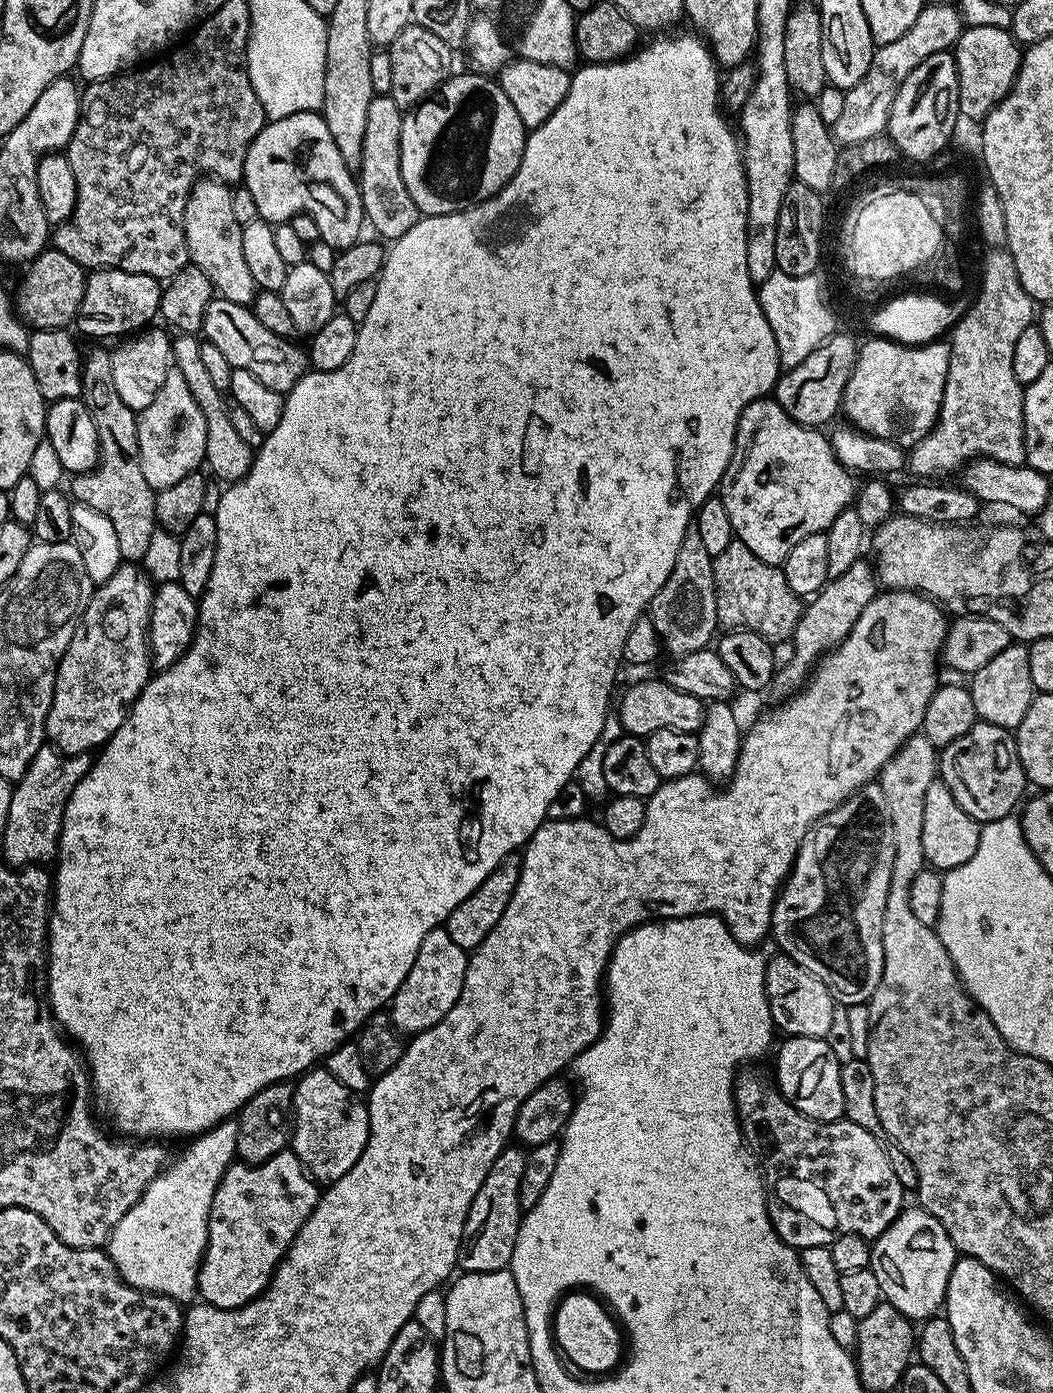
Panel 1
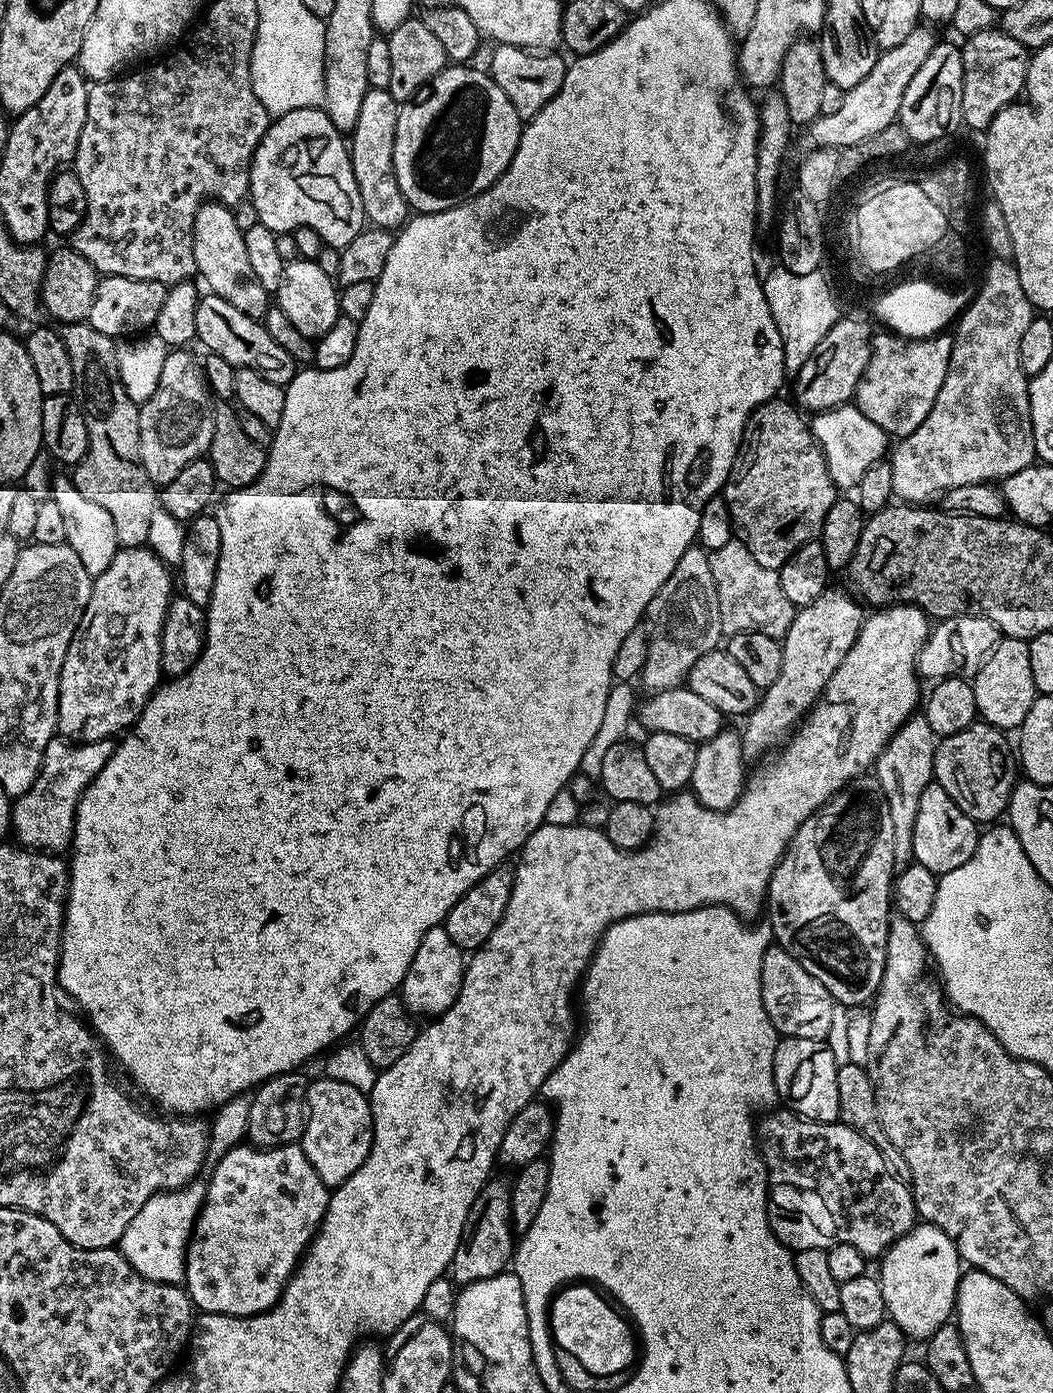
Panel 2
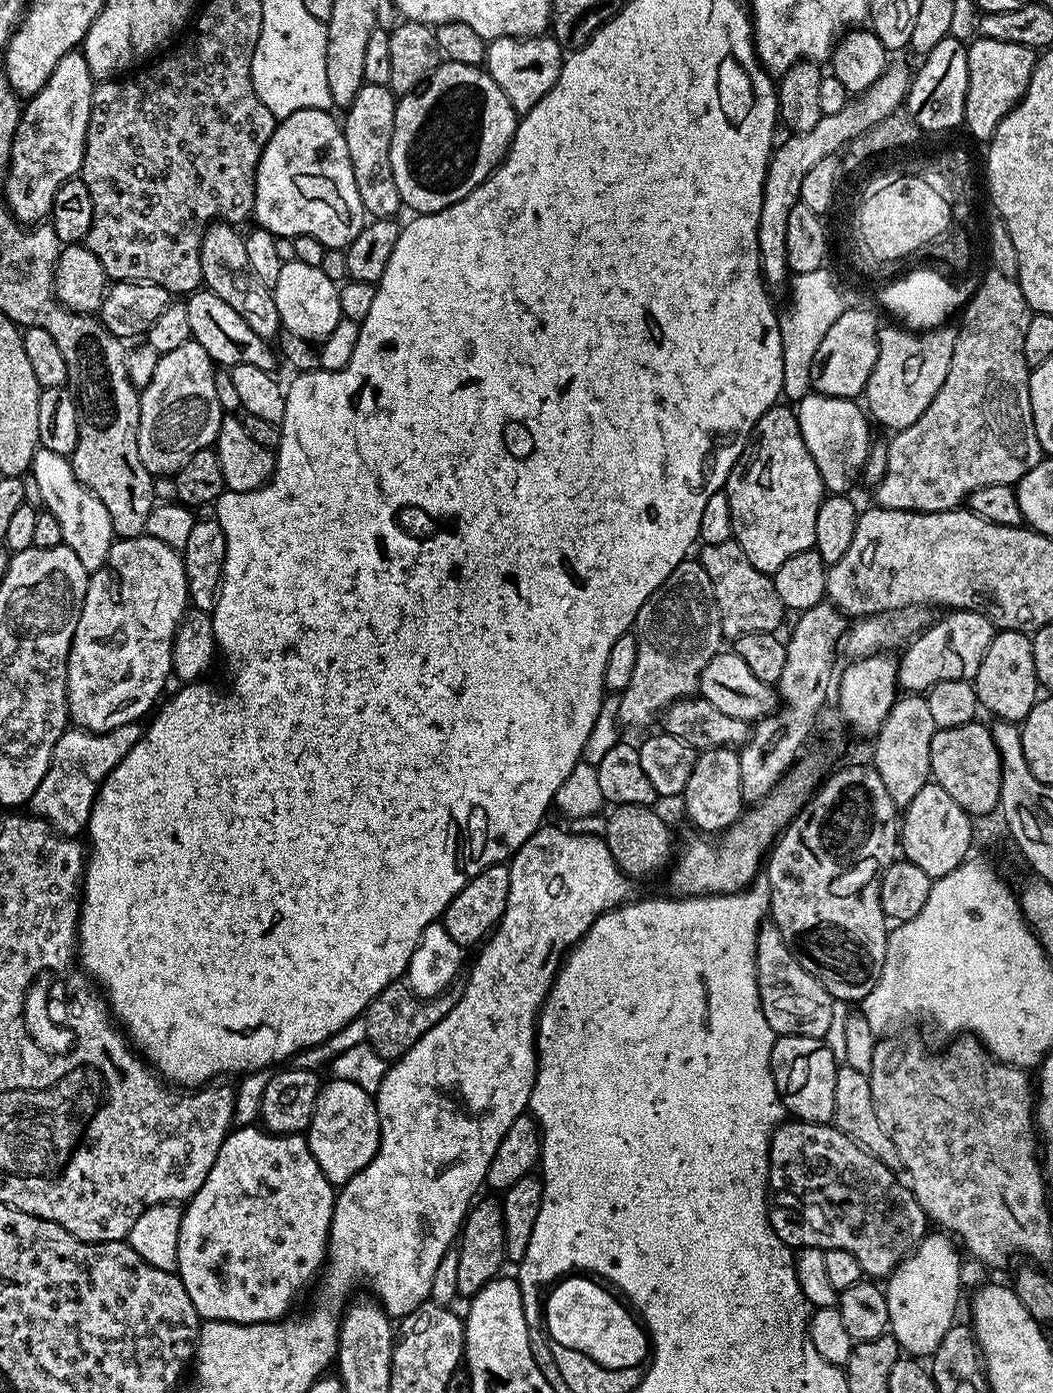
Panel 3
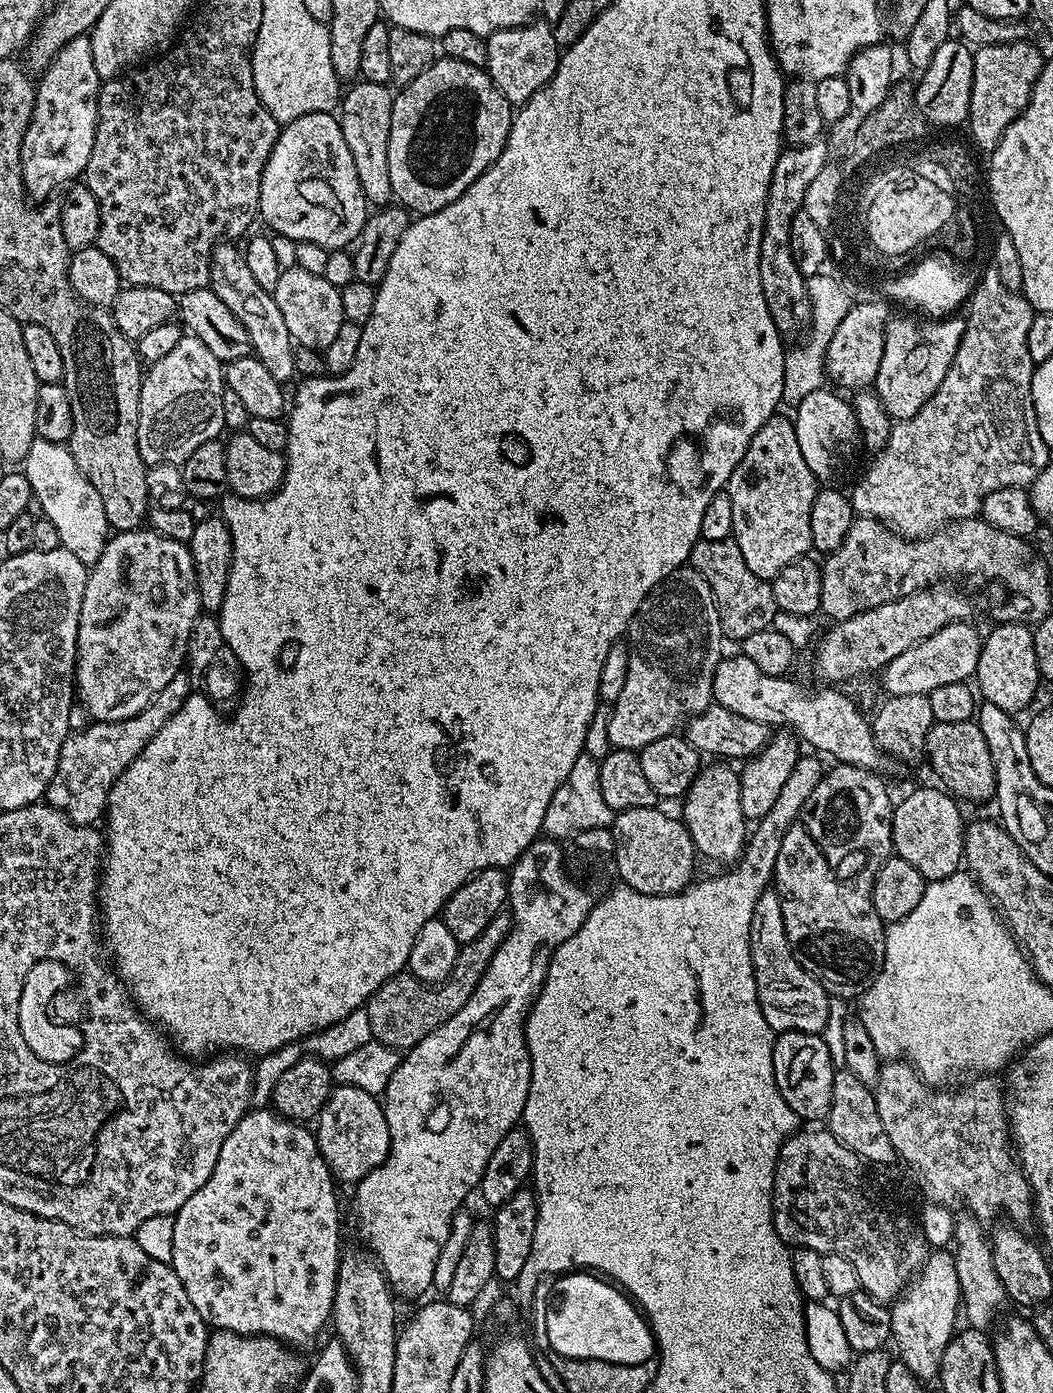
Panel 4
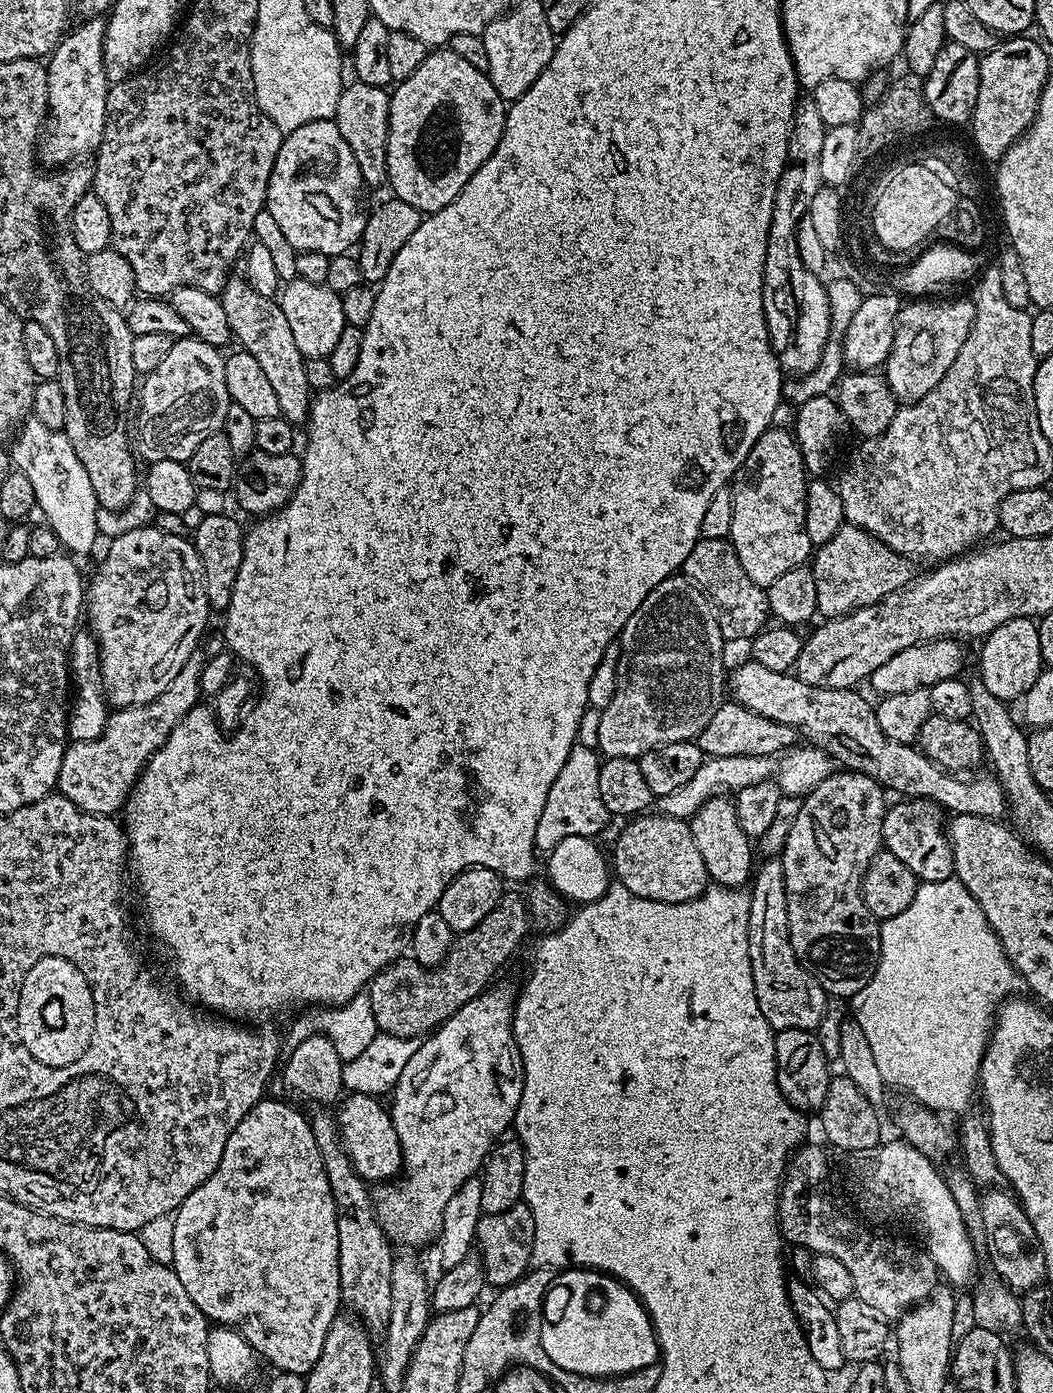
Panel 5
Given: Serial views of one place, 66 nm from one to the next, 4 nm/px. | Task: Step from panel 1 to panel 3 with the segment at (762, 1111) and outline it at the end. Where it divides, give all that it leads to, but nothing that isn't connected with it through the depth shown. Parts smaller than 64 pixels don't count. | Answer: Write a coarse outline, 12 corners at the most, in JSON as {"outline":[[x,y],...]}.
{"outline":[[832,1124],[768,1151],[772,1228],[887,1278],[930,1228]]}

